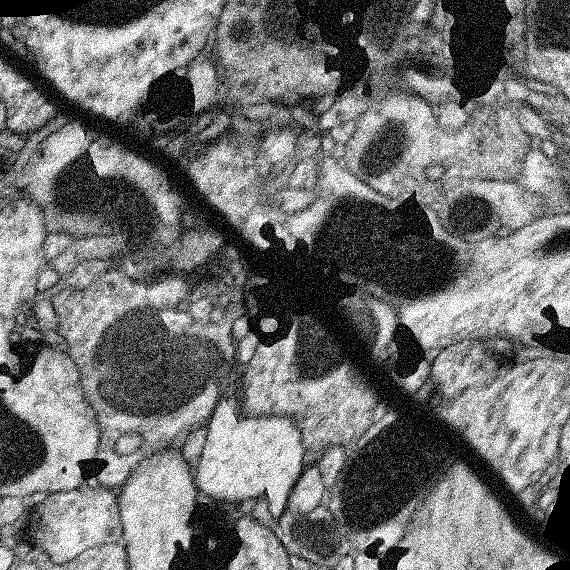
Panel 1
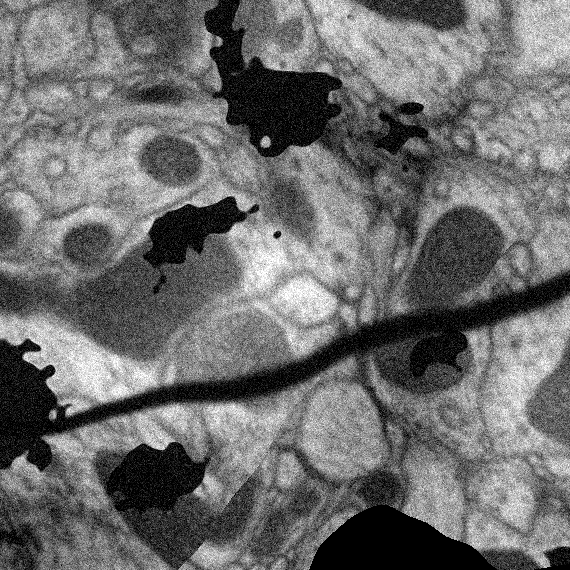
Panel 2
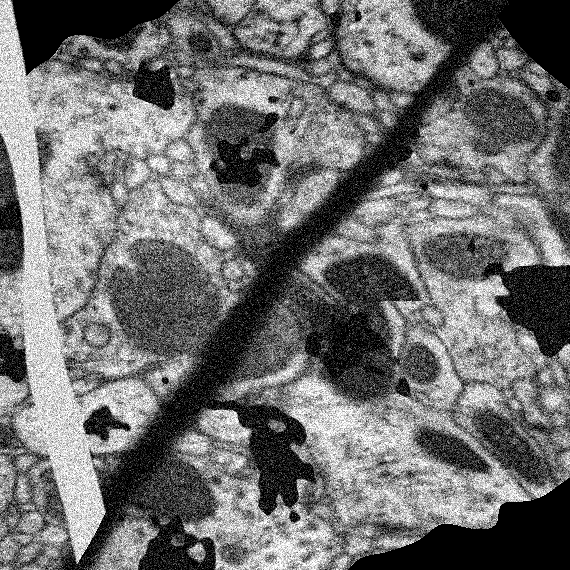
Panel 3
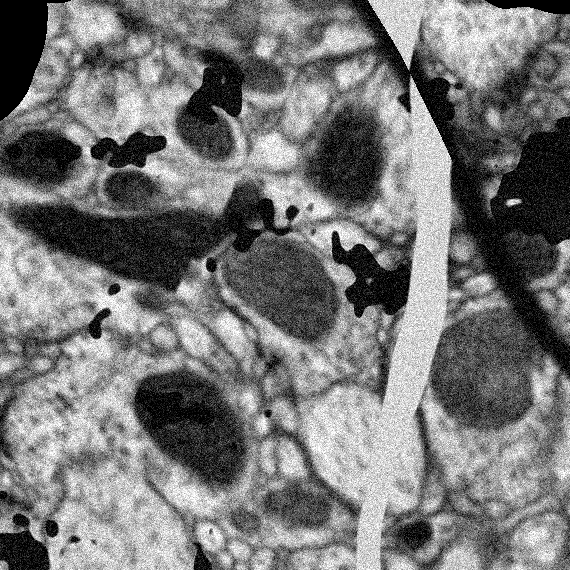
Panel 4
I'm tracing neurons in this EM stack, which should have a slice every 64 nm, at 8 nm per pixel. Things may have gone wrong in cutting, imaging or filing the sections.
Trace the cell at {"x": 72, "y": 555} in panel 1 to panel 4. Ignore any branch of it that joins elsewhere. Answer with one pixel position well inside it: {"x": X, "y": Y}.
{"x": 546, "y": 537}

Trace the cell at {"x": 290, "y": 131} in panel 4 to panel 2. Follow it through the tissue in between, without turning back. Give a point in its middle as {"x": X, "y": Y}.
{"x": 242, "y": 170}

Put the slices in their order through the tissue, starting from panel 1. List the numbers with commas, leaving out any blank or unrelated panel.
1, 3, 2, 4

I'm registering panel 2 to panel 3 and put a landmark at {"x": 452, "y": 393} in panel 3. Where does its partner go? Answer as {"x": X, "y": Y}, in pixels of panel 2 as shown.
{"x": 40, "y": 237}

